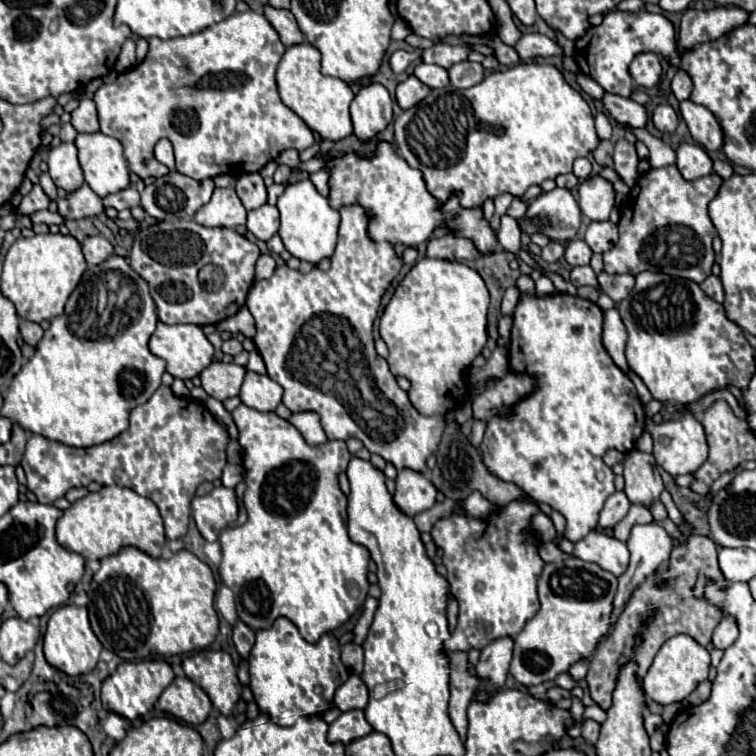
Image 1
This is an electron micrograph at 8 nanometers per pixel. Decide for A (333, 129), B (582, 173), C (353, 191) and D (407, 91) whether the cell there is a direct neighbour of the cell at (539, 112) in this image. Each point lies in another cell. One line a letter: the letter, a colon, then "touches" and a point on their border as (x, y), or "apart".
A: apart
B: touches (575, 159)
C: touches (427, 186)
D: touches (419, 102)

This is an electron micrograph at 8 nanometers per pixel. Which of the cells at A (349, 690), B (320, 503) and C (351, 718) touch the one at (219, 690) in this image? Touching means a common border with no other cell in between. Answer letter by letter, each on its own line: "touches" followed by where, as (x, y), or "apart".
A: apart
B: apart
C: apart

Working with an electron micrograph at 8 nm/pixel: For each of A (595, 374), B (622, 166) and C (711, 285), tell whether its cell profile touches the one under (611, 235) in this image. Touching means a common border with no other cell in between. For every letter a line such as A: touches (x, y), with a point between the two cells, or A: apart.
A: apart
B: apart
C: apart

